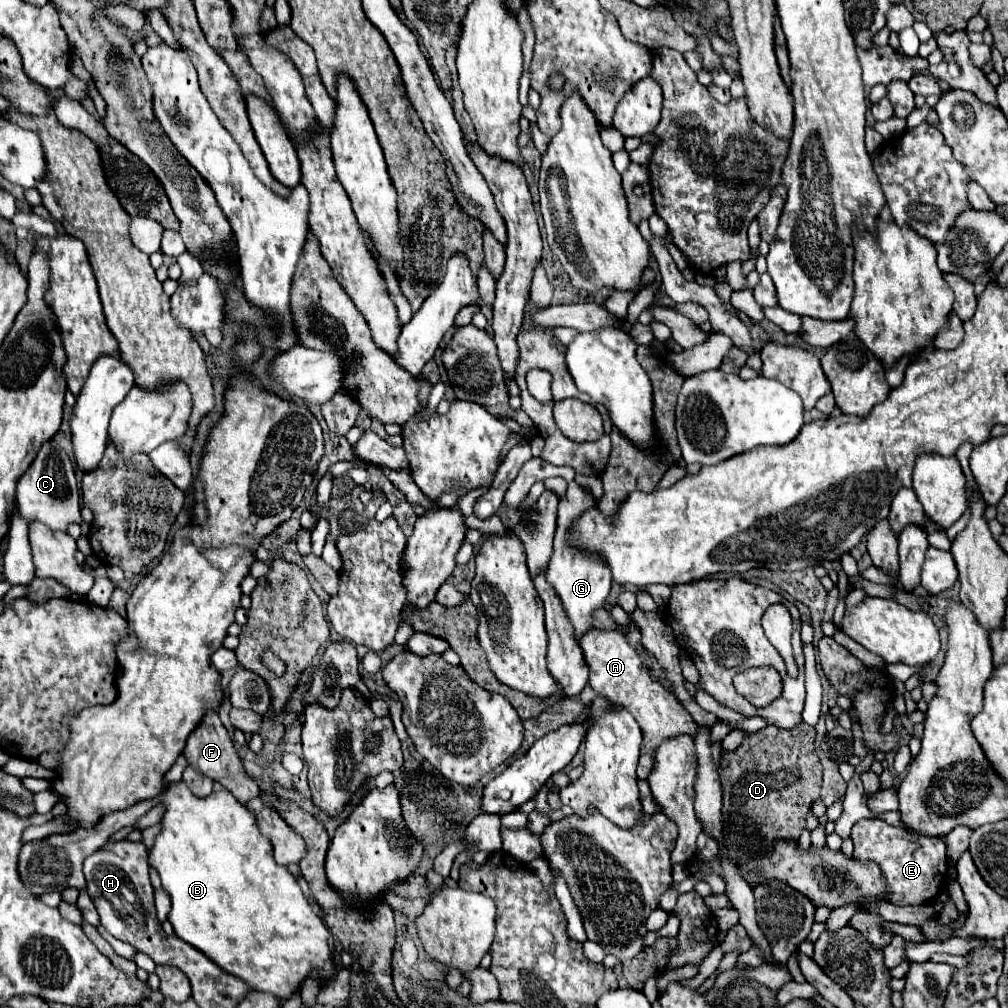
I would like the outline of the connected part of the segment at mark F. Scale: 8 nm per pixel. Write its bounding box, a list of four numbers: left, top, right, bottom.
[183,712,259,804]

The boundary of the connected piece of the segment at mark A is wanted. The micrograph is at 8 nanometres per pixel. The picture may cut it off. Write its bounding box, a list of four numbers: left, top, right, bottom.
[579,628,697,780]

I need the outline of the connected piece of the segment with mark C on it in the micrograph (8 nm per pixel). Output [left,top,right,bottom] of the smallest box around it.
[17,442,81,530]

